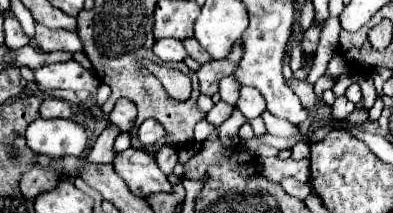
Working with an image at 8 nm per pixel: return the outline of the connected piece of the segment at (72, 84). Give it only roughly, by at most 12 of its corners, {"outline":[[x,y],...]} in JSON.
{"outline":[[76,60],[34,72],[46,90],[96,92],[100,80]]}

